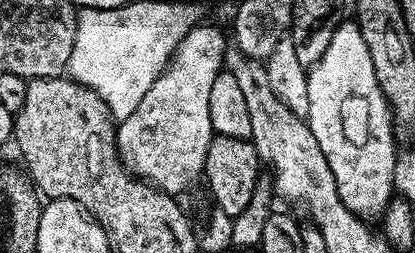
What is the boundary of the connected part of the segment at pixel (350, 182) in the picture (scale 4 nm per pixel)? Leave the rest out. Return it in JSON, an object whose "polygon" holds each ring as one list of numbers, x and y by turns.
{"polygon":[[345,19,336,27,334,38,330,38,330,46,326,46,318,62,307,69,307,73,310,110,306,122,314,138,318,138,318,146,322,146,322,154,326,154,326,162,334,174,340,200,360,219,369,222,379,221,387,210,387,204,394,197,398,136,394,131,392,112,388,109,388,103,382,94,382,86,378,86,378,78,374,78,374,62,370,62,370,50,366,50,362,30,355,19]]}

